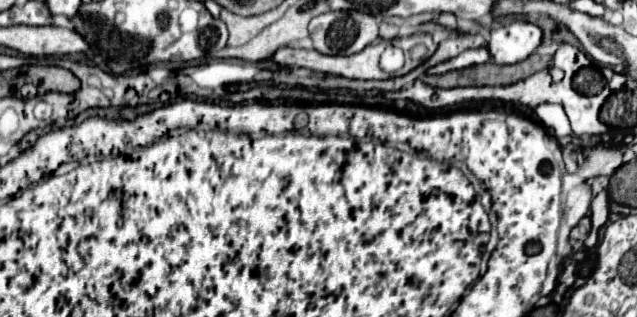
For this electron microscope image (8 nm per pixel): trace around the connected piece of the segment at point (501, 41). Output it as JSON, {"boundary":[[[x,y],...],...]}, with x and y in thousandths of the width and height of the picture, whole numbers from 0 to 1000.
{"boundary":[[[807,63],[772,95],[766,158],[779,202],[813,202],[851,139],[851,95],[826,63]]]}

